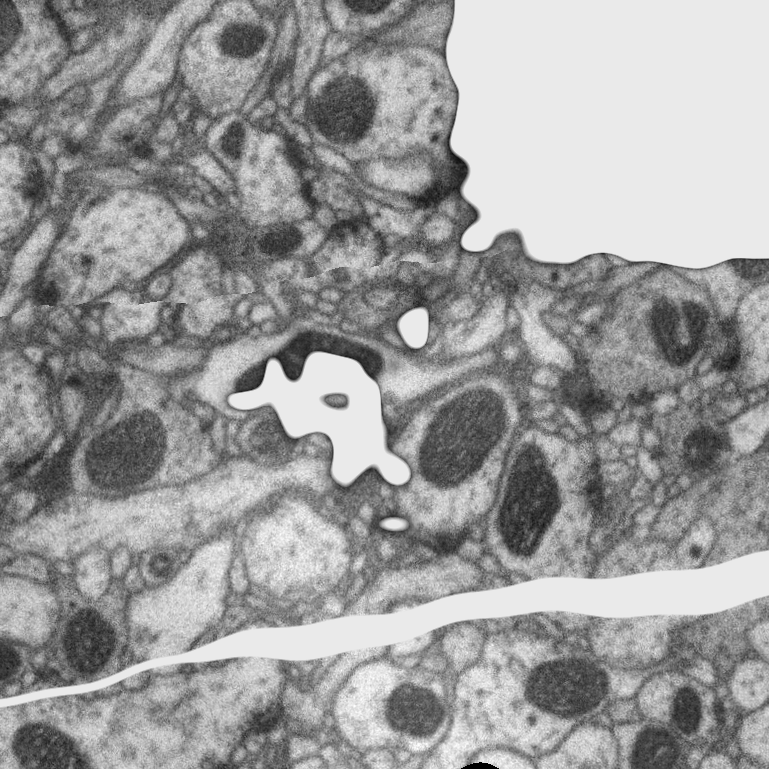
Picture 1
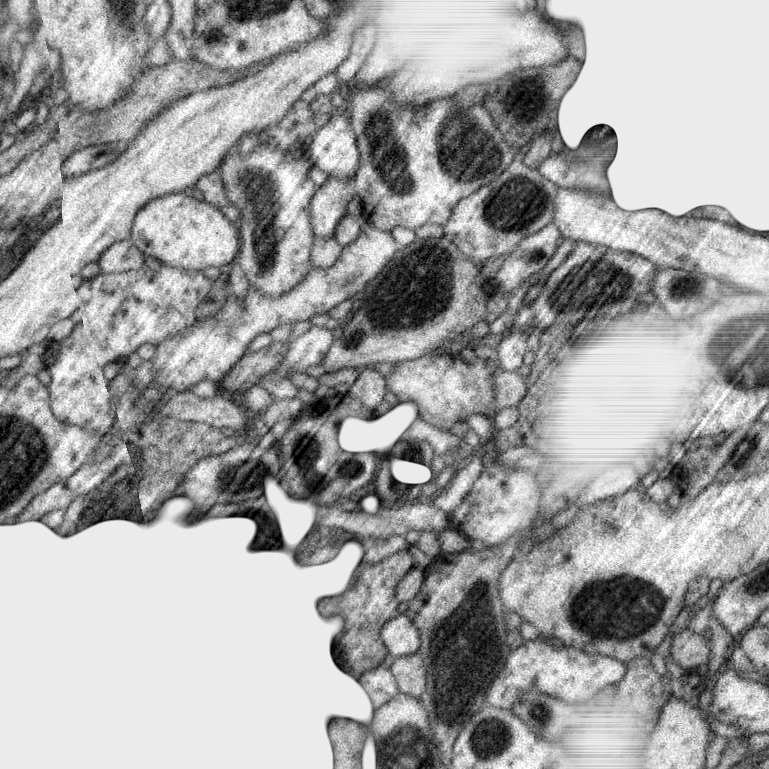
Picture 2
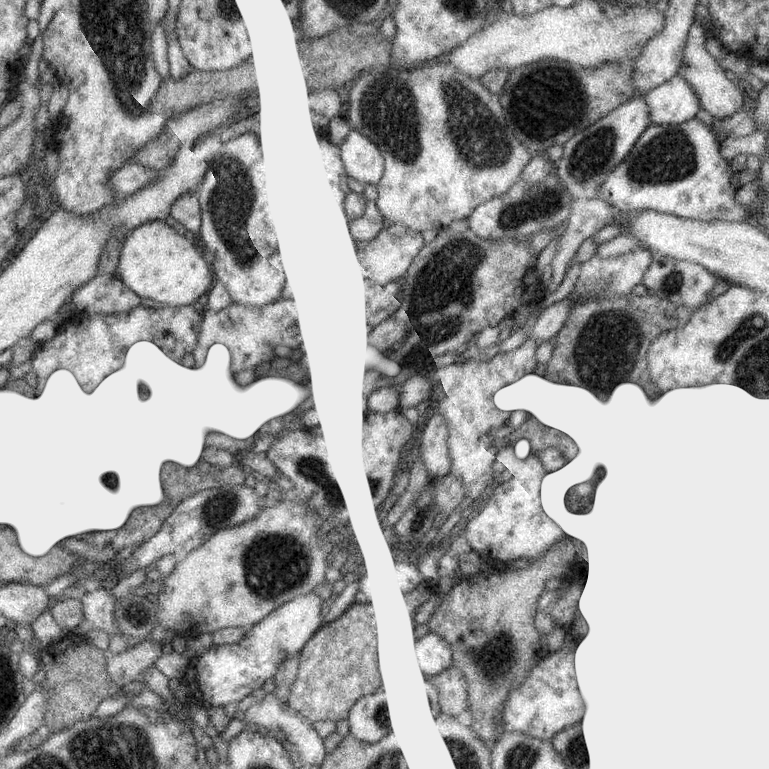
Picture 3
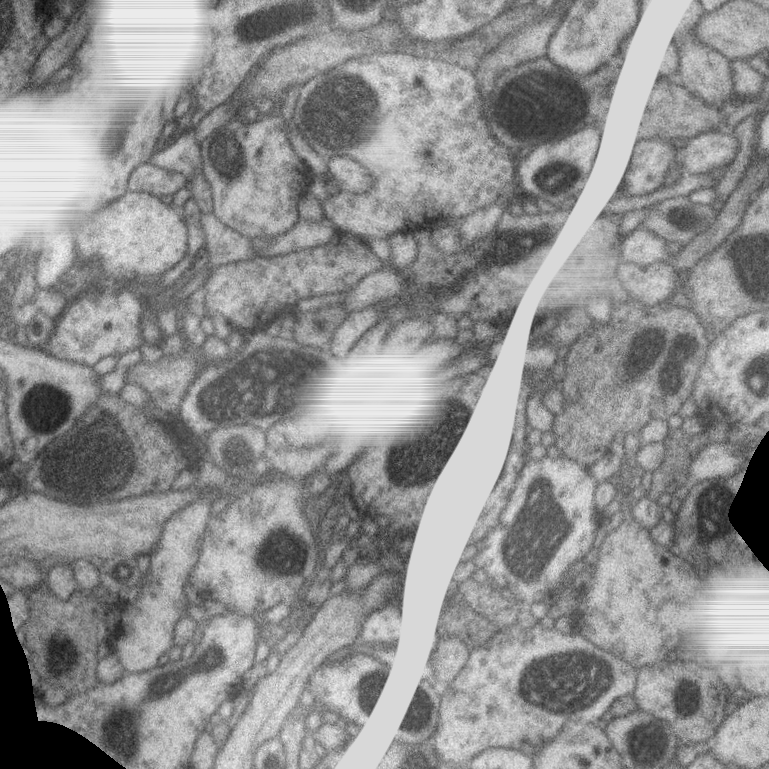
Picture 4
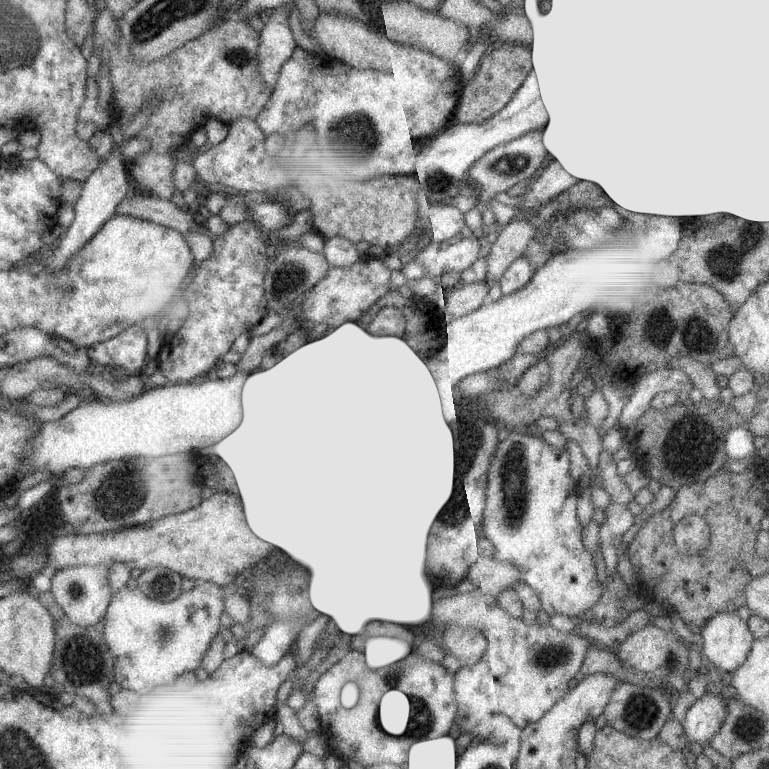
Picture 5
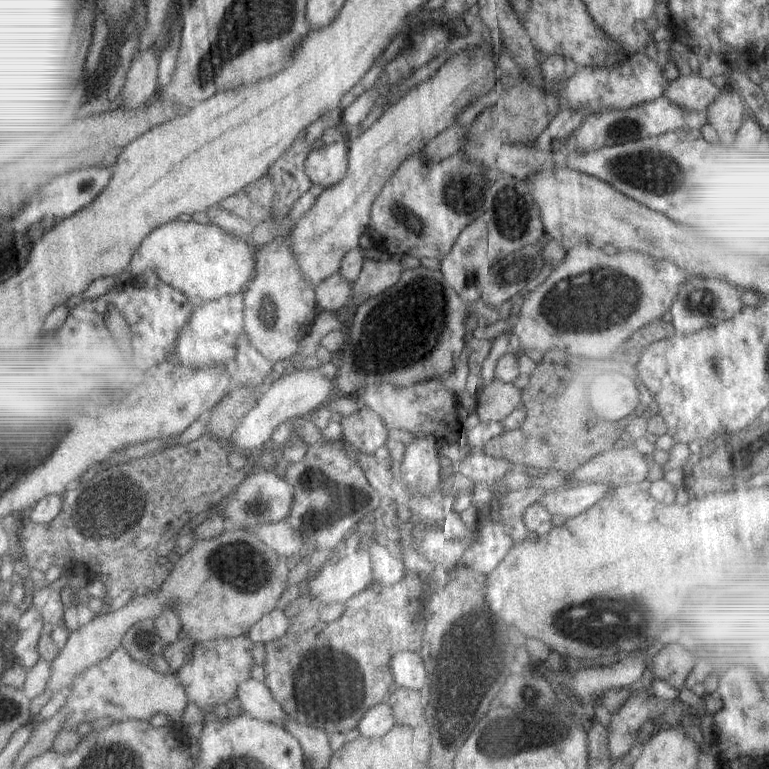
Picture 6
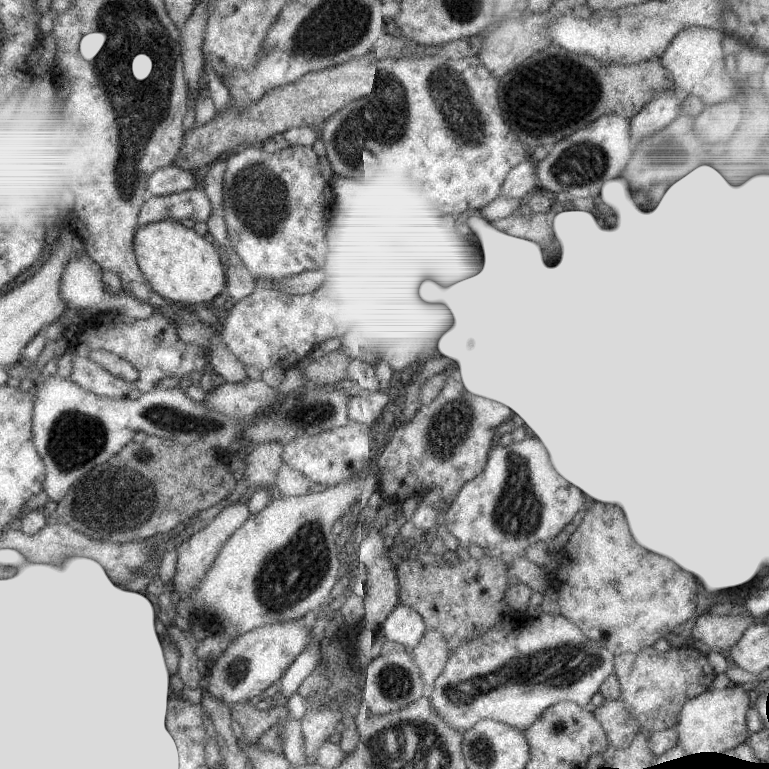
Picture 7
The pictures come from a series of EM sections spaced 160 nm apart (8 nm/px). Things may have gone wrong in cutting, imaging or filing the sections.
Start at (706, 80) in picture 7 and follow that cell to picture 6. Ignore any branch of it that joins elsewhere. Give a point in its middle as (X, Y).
(726, 113)

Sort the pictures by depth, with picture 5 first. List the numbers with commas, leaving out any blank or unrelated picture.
5, 1, 4, 7, 3, 2, 6

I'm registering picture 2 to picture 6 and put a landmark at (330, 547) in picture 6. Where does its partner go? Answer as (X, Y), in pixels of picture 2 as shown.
(327, 519)

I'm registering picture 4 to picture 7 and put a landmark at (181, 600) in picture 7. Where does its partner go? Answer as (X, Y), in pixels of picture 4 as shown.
(162, 575)

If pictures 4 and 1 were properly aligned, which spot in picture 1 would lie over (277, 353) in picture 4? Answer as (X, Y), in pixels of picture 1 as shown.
(317, 343)

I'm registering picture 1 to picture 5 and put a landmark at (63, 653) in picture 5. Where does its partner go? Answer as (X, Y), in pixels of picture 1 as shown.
(72, 630)

